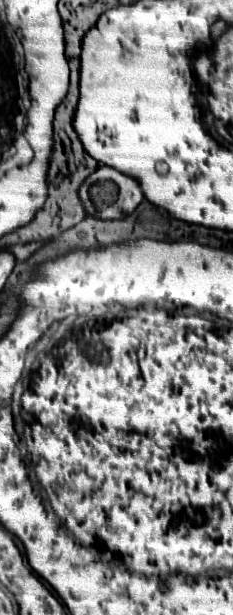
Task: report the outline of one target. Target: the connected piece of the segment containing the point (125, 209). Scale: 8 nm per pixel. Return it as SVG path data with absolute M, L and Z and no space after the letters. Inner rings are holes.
M102 165L98 167L86 181L84 185L80 187L80 197L84 201L84 207L86 207L86 213L88 215L98 215L100 219L118 219L118 217L124 217L124 215L130 215L138 205L140 201L144 199L144 193L138 185L136 179L132 179L130 175L124 175L120 171L116 171L114 167L108 167L108 165ZM106 179L112 179L112 183L118 187L118 195L116 195L116 201L110 203L110 205L102 205L102 207L96 207L96 203L92 201L92 195L90 195L90 189L100 183L100 181L106 181Z

